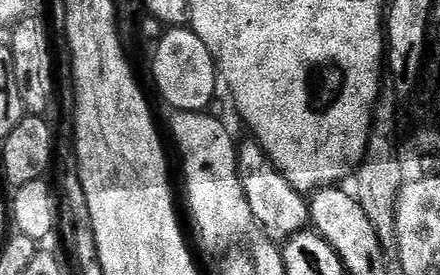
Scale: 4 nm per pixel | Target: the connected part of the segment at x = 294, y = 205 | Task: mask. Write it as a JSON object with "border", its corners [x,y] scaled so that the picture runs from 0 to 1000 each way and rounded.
{"border":[[[564,502],[543,535],[543,633],[552,687],[568,735],[575,796],[595,822],[602,869],[625,887],[657,880],[675,847],[693,840],[707,811],[707,760],[698,724],[652,662],[645,636],[611,589],[609,567],[577,502]]]}

